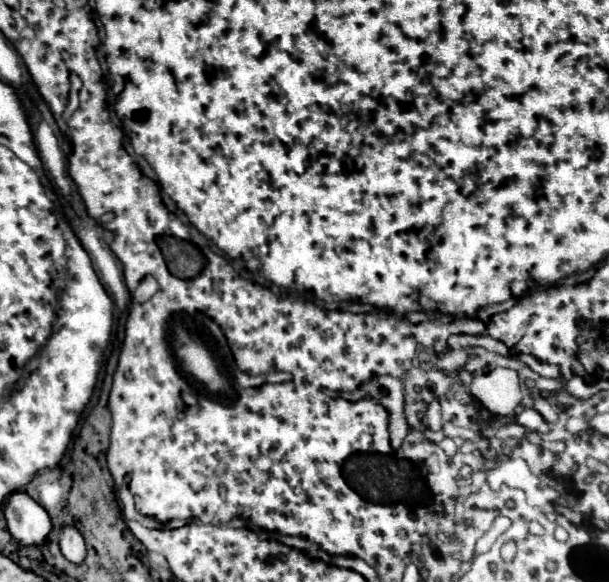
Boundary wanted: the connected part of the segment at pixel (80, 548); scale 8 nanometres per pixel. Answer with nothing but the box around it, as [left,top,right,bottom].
[58,526,86,564]

